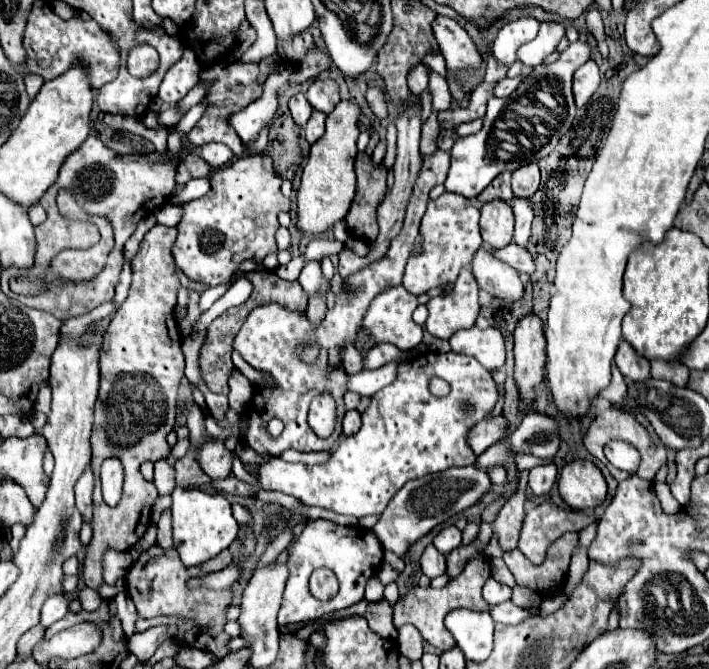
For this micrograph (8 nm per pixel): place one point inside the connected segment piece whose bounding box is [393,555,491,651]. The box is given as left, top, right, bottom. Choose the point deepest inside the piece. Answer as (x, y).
(426, 610)

